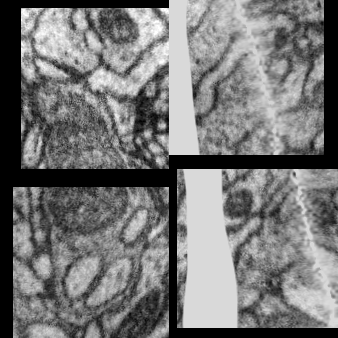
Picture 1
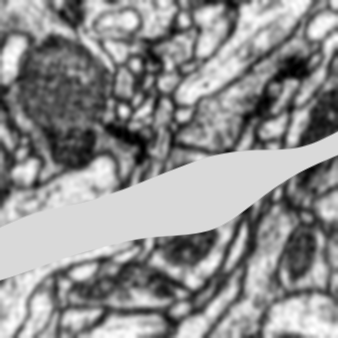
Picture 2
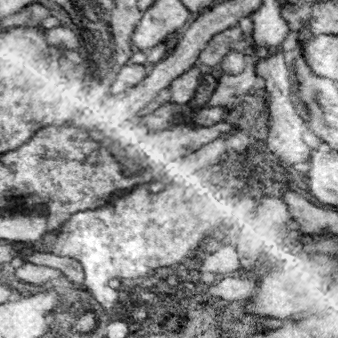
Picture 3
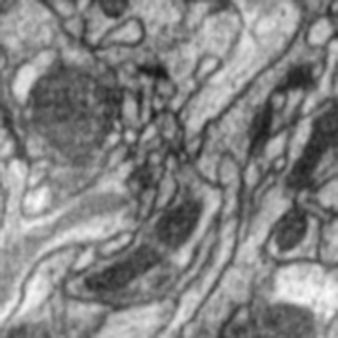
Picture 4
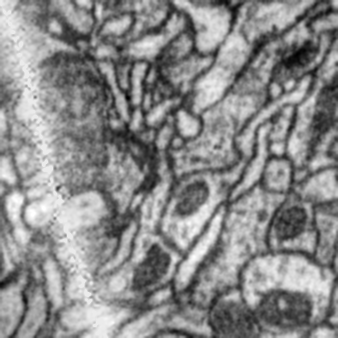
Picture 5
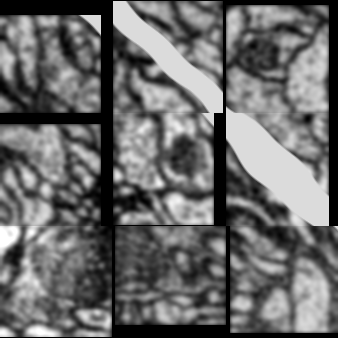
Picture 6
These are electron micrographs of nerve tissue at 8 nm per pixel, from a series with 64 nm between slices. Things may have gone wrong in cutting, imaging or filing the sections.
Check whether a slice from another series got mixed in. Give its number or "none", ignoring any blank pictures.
3

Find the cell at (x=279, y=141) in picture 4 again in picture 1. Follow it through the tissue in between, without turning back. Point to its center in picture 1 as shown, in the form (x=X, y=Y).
(x=292, y=95)

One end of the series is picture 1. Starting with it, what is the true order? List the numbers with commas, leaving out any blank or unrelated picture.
1, 6, 5, 2, 4

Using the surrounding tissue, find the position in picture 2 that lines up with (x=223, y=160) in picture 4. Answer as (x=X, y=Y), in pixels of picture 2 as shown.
(x=213, y=129)

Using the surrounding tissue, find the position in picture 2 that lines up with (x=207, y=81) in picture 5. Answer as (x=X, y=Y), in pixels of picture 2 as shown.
(x=205, y=74)

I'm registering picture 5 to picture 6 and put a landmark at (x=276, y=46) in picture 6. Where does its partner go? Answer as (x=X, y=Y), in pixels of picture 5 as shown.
(x=302, y=236)

